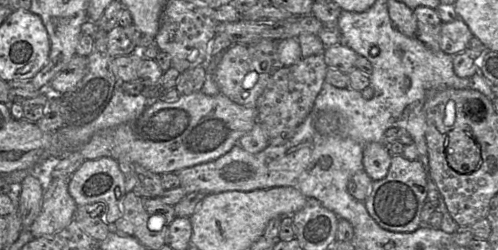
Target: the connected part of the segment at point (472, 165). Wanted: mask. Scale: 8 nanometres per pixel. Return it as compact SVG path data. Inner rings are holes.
M462 131L451 137L448 148L448 163L461 174L468 174L478 169L481 164L479 144L470 131Z

